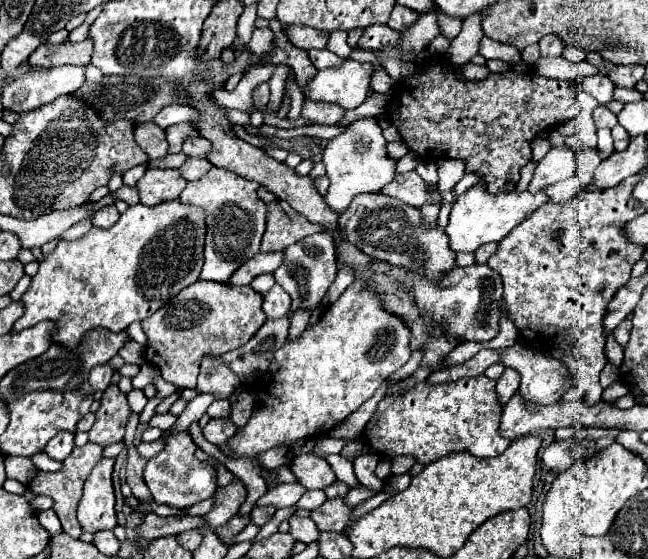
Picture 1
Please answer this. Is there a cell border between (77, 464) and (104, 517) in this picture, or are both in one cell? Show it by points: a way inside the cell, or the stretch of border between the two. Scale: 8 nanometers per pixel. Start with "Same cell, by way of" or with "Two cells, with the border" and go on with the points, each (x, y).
Two cells, with the border (83, 532), (77, 519), (77, 507), (82, 497), (85, 481), (92, 473), (94, 466), (103, 457)

